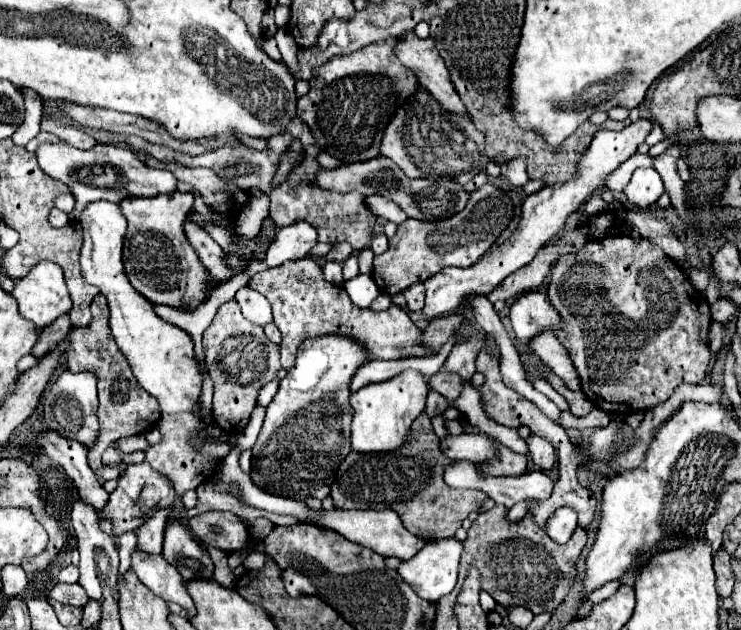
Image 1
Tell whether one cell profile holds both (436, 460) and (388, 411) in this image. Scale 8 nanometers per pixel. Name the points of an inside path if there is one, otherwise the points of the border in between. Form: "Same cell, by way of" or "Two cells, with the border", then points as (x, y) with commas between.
Two cells, with the border (351, 451), (366, 454), (390, 452), (399, 449), (410, 438), (411, 428), (414, 424), (414, 421), (424, 412)

